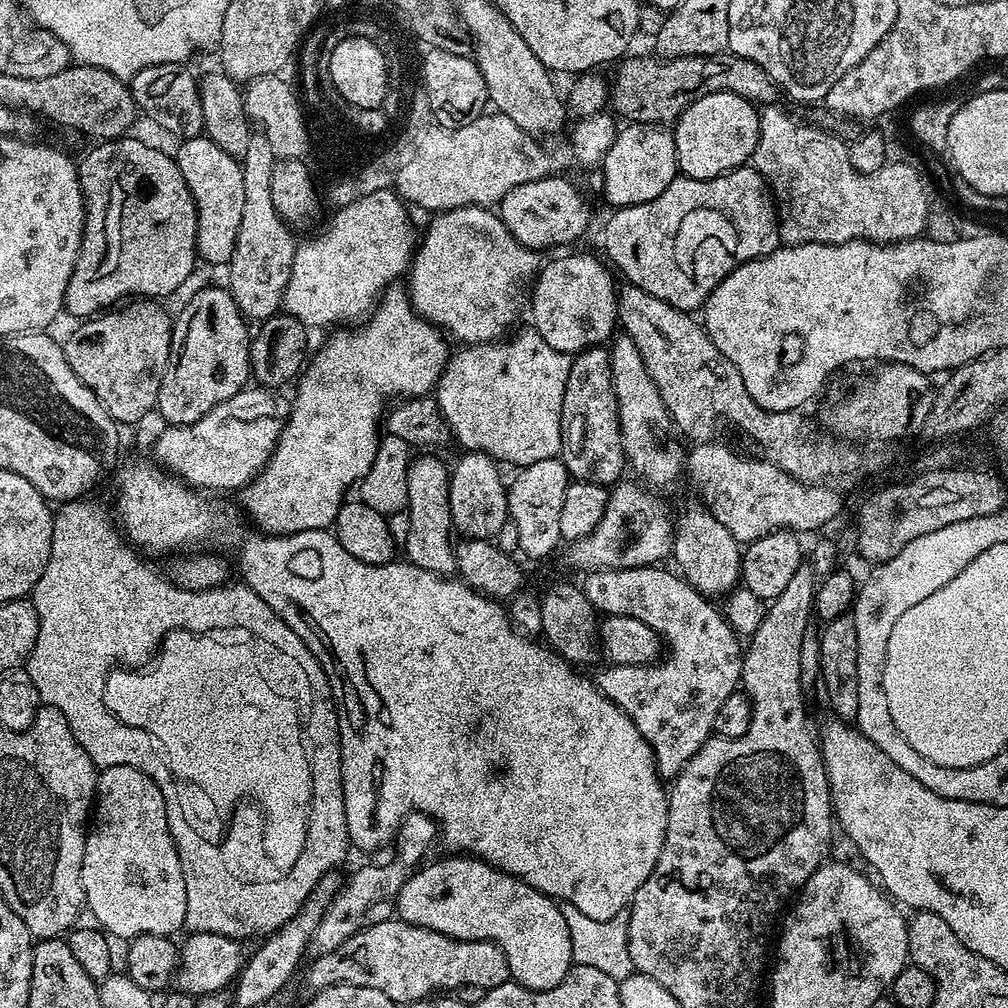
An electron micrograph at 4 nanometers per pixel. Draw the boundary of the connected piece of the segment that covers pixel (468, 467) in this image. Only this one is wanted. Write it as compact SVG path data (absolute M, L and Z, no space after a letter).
M468 450L463 455L465 456L457 462L456 468L454 464L451 469L448 482L452 526L461 537L486 540L495 537L495 532L503 524L509 523L506 480L500 477L499 470L501 471L501 469L498 467L497 461L487 456L485 452Z

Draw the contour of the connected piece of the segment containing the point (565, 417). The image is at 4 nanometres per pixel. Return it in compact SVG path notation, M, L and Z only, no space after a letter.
M593 346L575 353L566 380L566 394L562 398L562 426L564 433L560 443L559 459L564 461L573 481L612 486L625 475L623 472L624 468L626 472L626 457L620 429L620 407L616 401L616 379L612 376L612 361L607 347Z

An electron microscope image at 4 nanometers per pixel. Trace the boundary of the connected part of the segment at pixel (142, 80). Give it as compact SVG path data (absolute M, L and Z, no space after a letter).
M155 64L144 67L128 84L137 109L143 115L145 113L158 127L178 136L180 140L199 136L204 129L199 81L192 73L184 70L186 69L178 64Z

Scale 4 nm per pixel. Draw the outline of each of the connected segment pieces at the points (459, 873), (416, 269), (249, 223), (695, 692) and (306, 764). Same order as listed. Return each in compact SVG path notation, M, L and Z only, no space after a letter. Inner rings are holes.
M452 854L449 860L425 863L412 873L394 899L394 908L399 919L414 926L446 934L455 940L490 940L508 955L508 970L511 979L524 988L553 988L566 978L572 967L570 930L566 918L560 913L560 904L553 897L534 890L517 876L503 872L471 854Z
M468 205L466 207L445 209L433 217L429 227L423 233L421 242L411 261L408 270L408 277L410 276L408 293L412 300L412 307L420 313L421 316L424 316L427 320L431 321L432 324L435 324L436 327L446 331L453 341L456 339L466 346L493 343L494 341L501 339L506 334L504 332L513 324L518 312L518 294L520 288L524 282L527 281L526 283L529 283L539 271L540 261L538 262L537 256L539 255L533 249L522 246L516 239L514 239L503 220L501 220L499 215L494 213L491 209L481 205Z
M263 134L249 135L246 154L242 157L246 206L242 208L242 226L238 228L236 249L226 268L226 284L240 313L252 322L266 321L281 311L298 247L298 240L292 237L293 229L285 224L278 210L274 210L274 194L270 194L270 182L277 163L276 151L274 146L270 146L268 137Z
M662 567L597 568L585 575L589 576L582 581L582 587L597 613L638 618L659 632L661 637L668 639L669 636L672 639L672 653L668 661L666 656L659 666L647 670L604 672L598 679L598 687L632 719L634 726L638 726L656 756L661 777L675 778L713 735L722 702L726 702L726 698L730 698L730 694L741 687L744 658L741 637L732 631L731 625L725 620L725 613L719 607L716 609L709 597L696 592L683 576L675 571L667 572Z
M81 498L79 500L70 500L61 503L55 509L52 518L52 545L50 546L50 562L46 562L46 570L42 570L42 578L38 578L38 582L32 588L30 599L32 605L38 610L38 618L40 625L38 626L38 642L34 646L34 650L28 656L26 670L30 674L30 678L34 682L34 686L38 689L40 700L43 705L47 707L56 708L70 723L71 733L78 739L79 744L88 754L90 758L99 769L106 769L110 766L116 765L130 765L135 769L142 770L148 777L150 777L160 790L162 790L162 798L166 803L167 824L170 826L171 836L176 843L178 850L178 858L182 862L182 874L186 878L186 918L184 919L184 928L189 933L193 932L213 932L214 934L222 934L231 940L239 940L241 942L251 941L256 938L256 924L272 924L277 928L284 924L290 917L299 910L299 908L306 902L306 898L314 890L316 883L325 876L328 872L333 871L344 860L344 855L350 852L350 841L348 839L348 826L346 820L346 806L344 805L344 791L342 790L342 766L340 765L340 721L341 717L336 716L336 704L332 701L332 688L330 685L330 677L324 673L324 667L317 662L312 656L312 652L303 646L303 648L296 648L296 652L288 652L288 656L284 656L284 652L276 652L276 648L272 648L272 644L264 644L264 640L256 640L256 636L248 636L248 632L220 632L220 636L185 636L184 633L172 636L168 640L167 647L160 647L162 642L162 632L167 632L170 628L176 625L183 625L186 628L208 629L220 628L221 625L243 625L245 628L253 628L256 624L256 606L250 606L250 598L238 598L238 592L244 592L248 589L248 585L243 582L232 582L227 586L219 588L211 588L210 590L202 590L195 592L194 590L186 590L180 588L178 585L172 583L171 579L156 576L156 572L152 568L147 568L138 557L137 553L126 543L125 537L114 527L113 521L110 519L110 512L104 508L99 508L96 504L87 504L87 499ZM155 653L158 657L153 662L152 668L148 668L145 672L127 672L126 669L120 668L117 672L112 672L112 667L115 664L144 664Z

